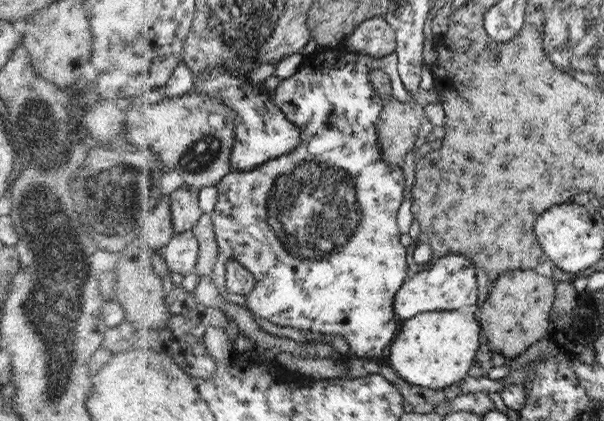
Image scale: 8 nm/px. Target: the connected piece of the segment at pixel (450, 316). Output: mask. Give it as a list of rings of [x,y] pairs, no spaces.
[[[429,311],[415,315],[414,318],[403,320],[400,331],[390,343],[390,365],[394,371],[408,383],[427,387],[429,390],[446,388],[463,380],[472,367],[472,361],[480,345],[480,321],[474,319],[474,314],[452,311]]]

